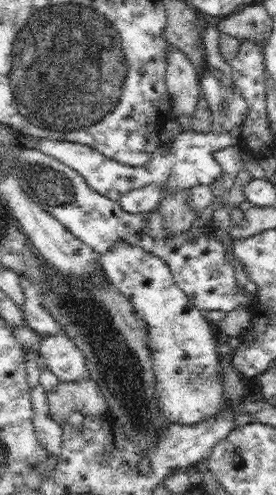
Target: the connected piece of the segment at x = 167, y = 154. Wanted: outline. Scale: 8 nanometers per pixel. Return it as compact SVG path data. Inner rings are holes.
M242 124L235 125L230 130L223 133L213 133L209 131L197 132L191 129L183 131L169 148L161 146L151 155L147 164L133 167L133 165L121 164L116 160L107 158L98 150L85 144L69 141L56 141L53 139L39 139L30 144L38 148L41 152L61 161L65 166L75 169L85 177L89 188L96 190L99 194L107 196L113 200L119 200L125 192L143 188L147 184L156 184L164 188L165 194L173 194L181 188L193 188L199 185L211 184L222 172L221 165L213 158L213 152L224 149L231 145L242 143L240 138Z

